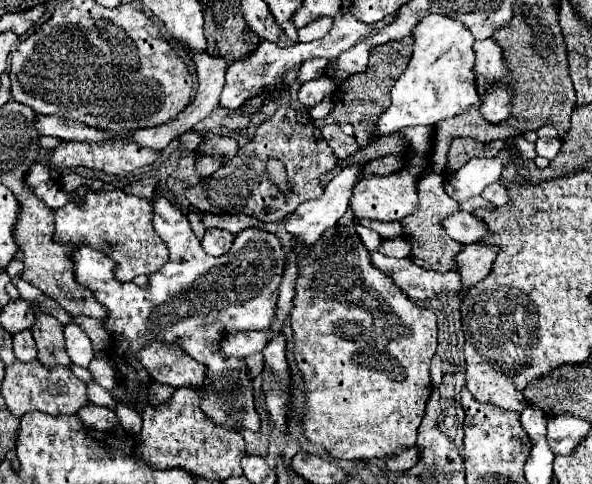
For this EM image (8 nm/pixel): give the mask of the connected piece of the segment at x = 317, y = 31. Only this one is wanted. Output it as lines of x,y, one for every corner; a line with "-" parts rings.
321,16
321,18
309,22
305,28
299,30
299,42
313,42
317,38
323,38
331,26
333,26
333,18

